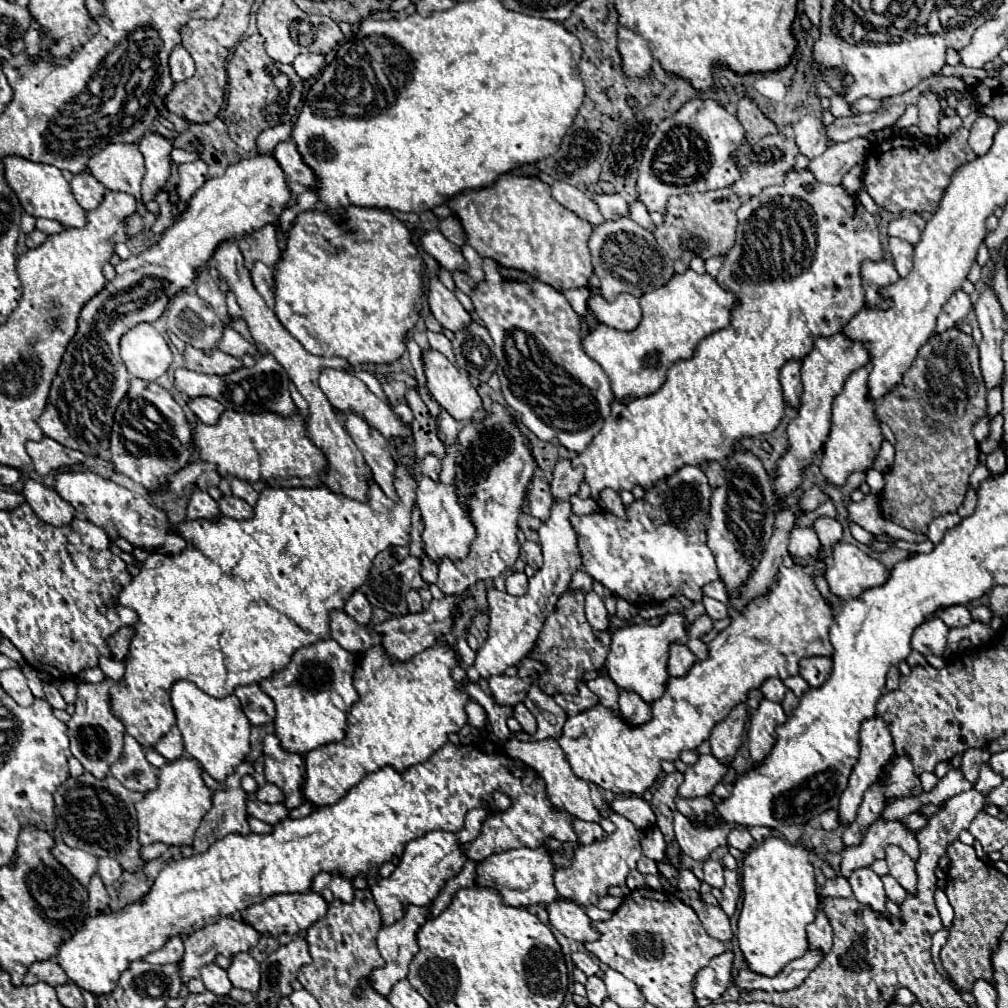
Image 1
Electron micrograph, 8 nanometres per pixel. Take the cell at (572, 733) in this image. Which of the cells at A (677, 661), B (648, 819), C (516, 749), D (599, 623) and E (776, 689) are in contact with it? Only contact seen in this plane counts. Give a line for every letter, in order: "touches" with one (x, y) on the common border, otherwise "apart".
A: touches (686, 672)
B: touches (630, 795)
C: touches (568, 763)
D: apart
E: touches (769, 678)

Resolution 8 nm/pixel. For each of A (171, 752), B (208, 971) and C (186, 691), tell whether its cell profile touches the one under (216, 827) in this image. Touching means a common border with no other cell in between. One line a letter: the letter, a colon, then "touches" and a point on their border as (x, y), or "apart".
A: apart
B: apart
C: touches (233, 772)

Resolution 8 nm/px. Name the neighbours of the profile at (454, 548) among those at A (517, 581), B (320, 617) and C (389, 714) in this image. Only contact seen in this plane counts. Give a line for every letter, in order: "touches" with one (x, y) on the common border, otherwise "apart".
A: apart
B: touches (416, 488)
C: apart

